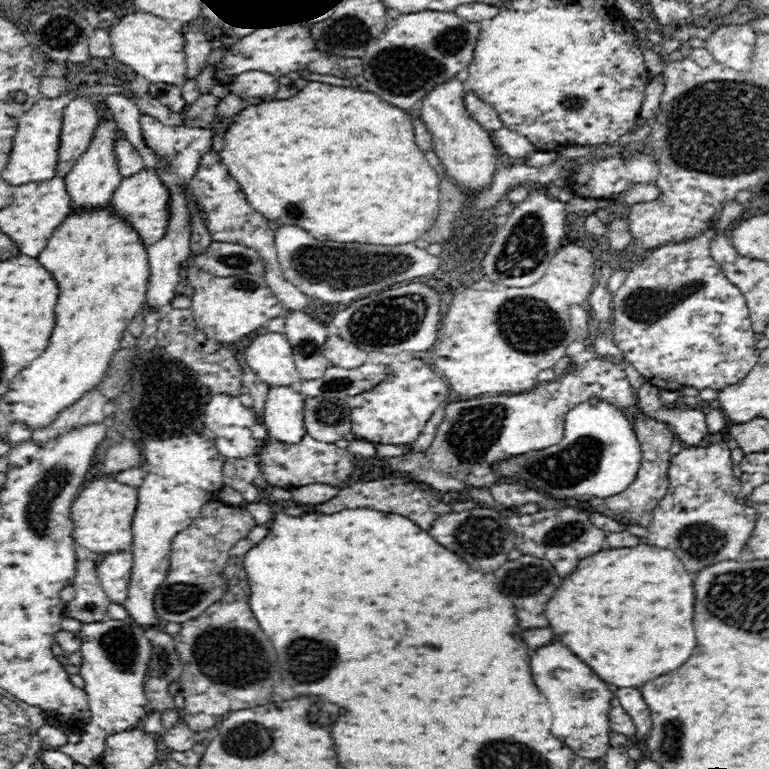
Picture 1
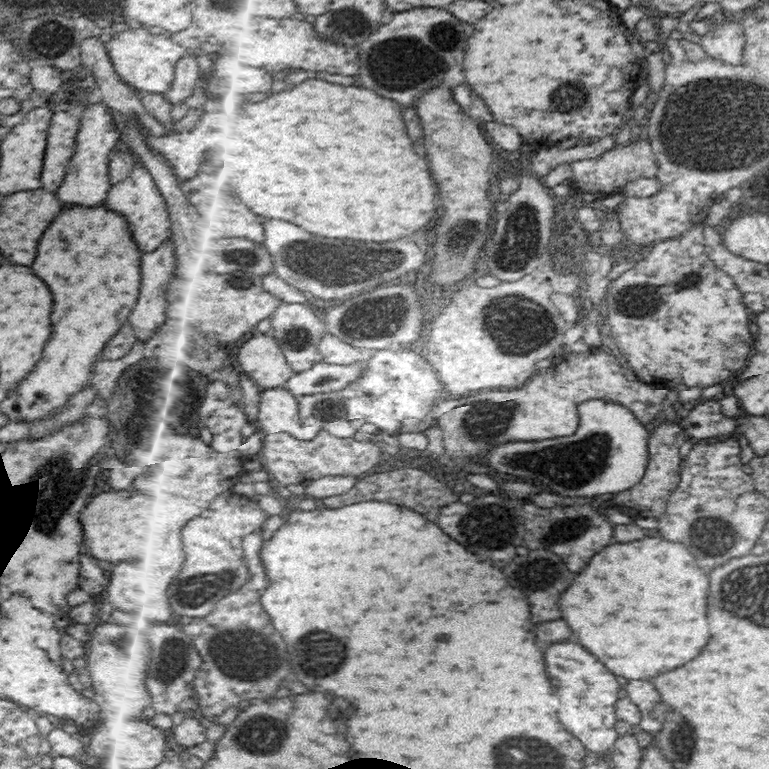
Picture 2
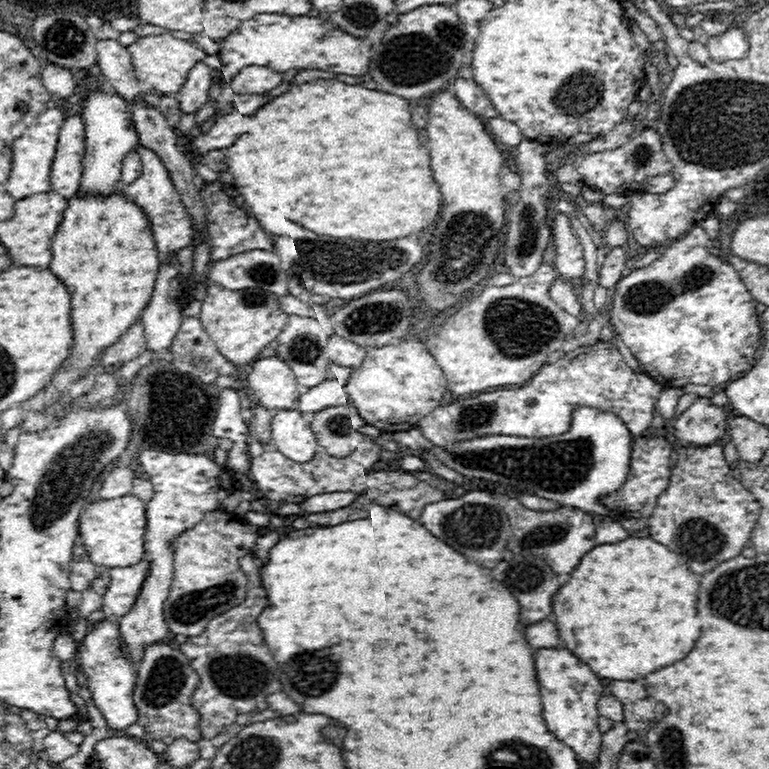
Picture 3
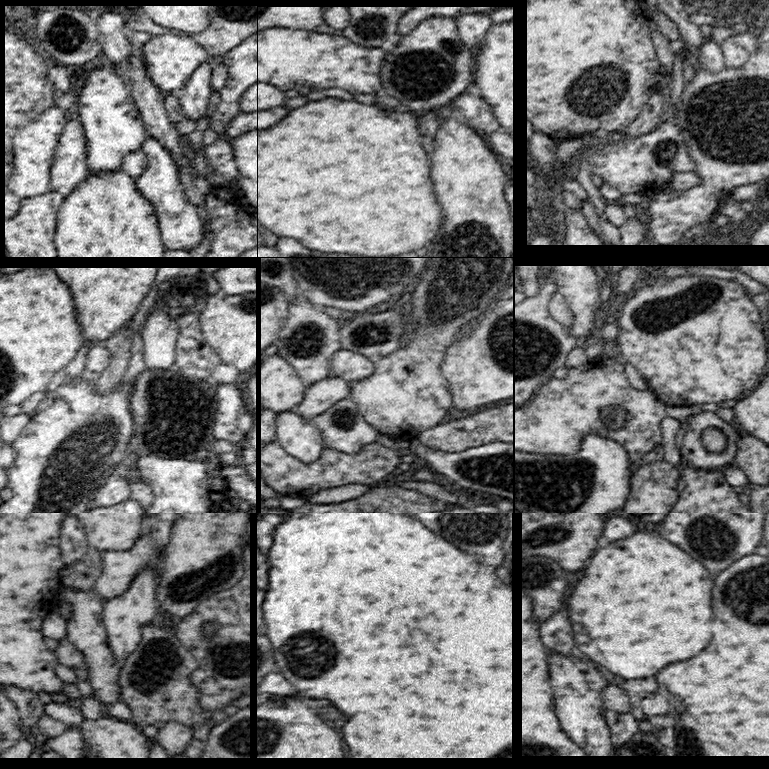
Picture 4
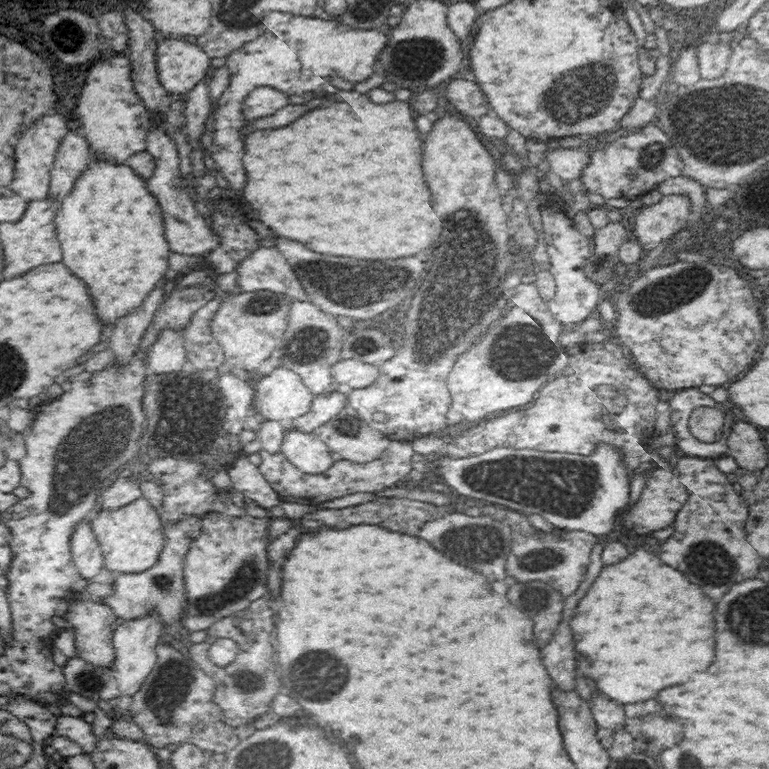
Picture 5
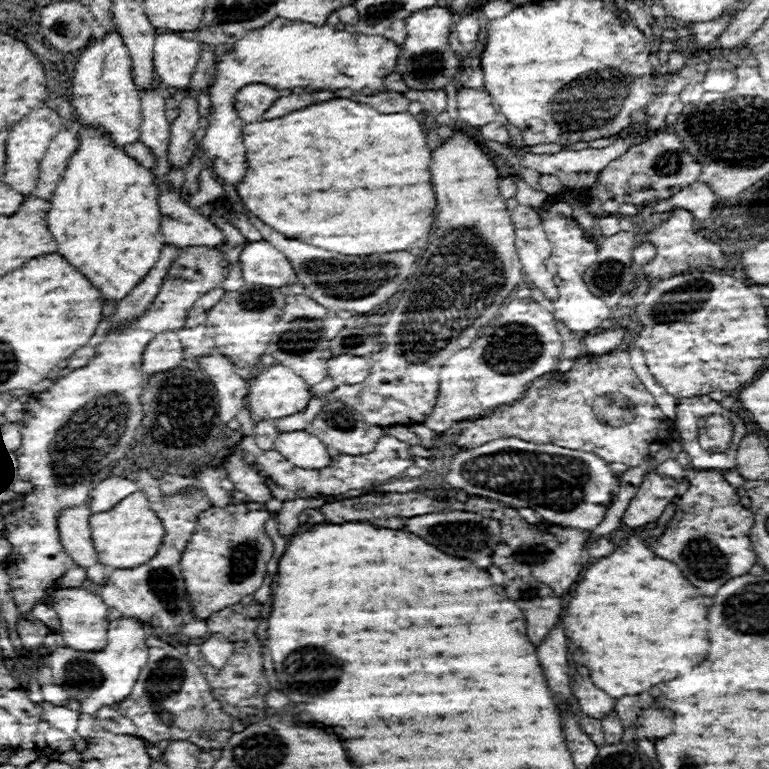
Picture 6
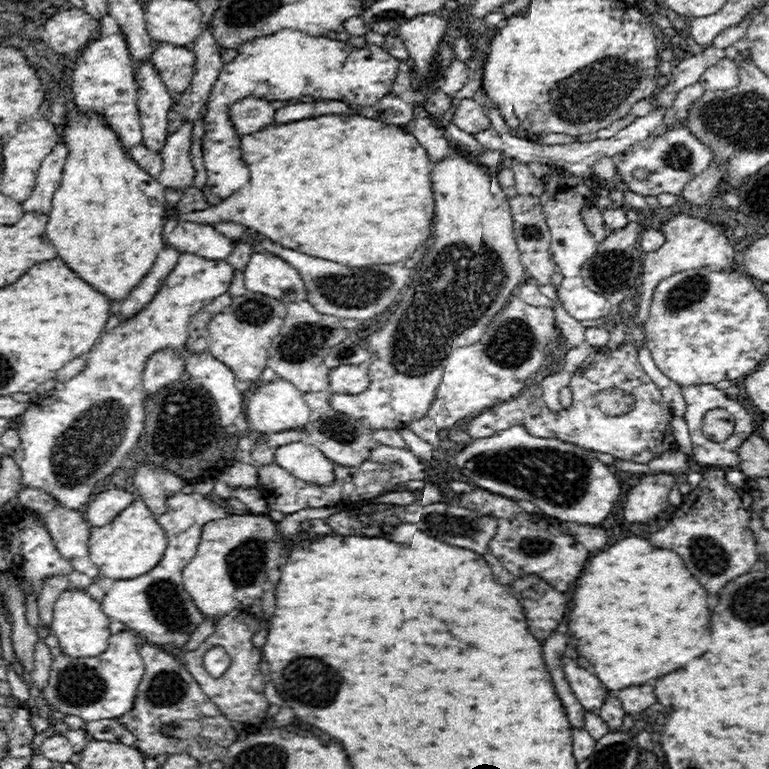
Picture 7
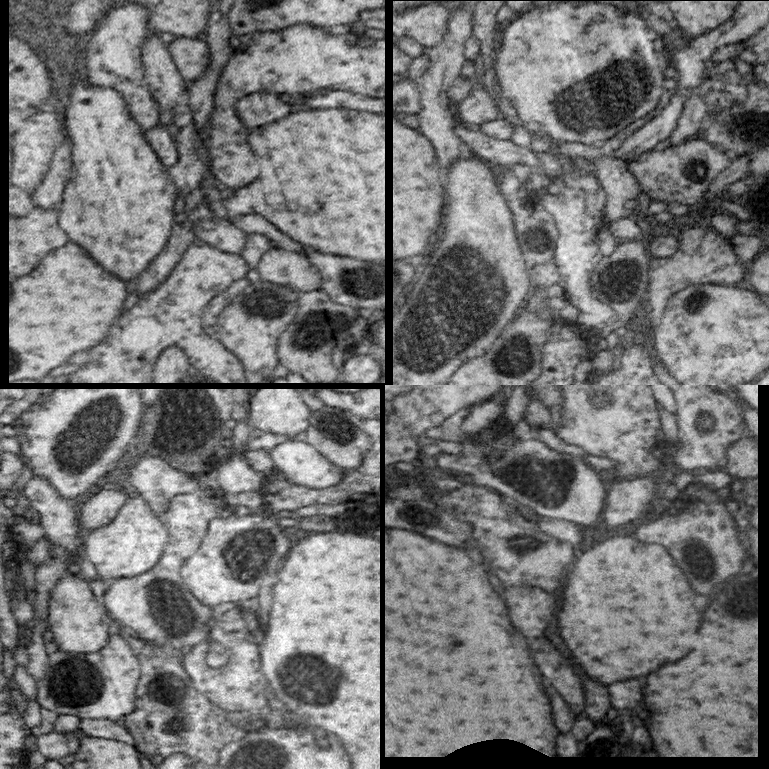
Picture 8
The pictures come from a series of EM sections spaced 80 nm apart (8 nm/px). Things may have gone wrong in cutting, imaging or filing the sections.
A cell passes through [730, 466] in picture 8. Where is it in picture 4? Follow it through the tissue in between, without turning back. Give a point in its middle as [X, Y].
[755, 458]

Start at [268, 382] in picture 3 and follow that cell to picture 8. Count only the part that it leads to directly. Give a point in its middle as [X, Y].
[279, 408]

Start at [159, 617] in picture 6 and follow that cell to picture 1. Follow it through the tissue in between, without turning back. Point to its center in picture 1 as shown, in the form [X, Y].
[115, 570]

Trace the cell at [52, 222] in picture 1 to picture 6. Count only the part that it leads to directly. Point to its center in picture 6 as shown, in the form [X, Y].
[16, 239]

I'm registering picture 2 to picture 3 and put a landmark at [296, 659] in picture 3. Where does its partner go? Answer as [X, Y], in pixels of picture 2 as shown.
[305, 642]

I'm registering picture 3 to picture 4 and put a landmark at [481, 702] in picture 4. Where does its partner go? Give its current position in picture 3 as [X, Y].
[480, 705]

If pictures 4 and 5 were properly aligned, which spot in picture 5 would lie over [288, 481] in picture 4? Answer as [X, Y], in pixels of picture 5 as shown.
[290, 487]

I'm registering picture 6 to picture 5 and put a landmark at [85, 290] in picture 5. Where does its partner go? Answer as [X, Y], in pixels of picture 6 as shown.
[78, 282]

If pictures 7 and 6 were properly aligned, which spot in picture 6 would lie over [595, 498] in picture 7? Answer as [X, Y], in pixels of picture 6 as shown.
[593, 506]

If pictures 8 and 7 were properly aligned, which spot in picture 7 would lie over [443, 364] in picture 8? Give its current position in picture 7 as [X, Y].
[433, 372]

